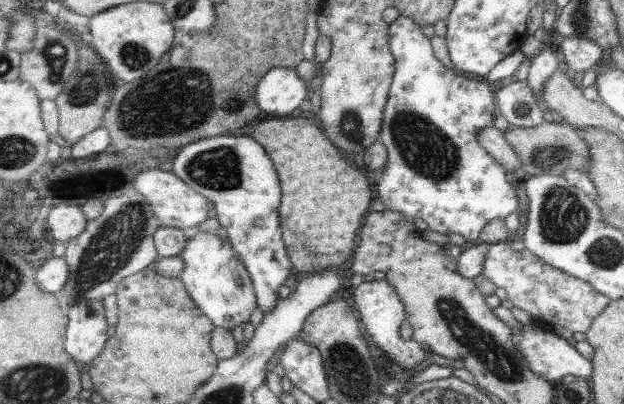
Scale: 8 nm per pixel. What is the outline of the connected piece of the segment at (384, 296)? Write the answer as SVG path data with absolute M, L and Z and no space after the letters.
M374 279L372 281L362 282L354 289L354 301L356 311L362 321L362 326L366 332L380 348L382 354L387 357L388 361L396 363L400 369L412 369L414 365L418 365L424 359L424 351L420 349L420 345L416 341L402 341L400 337L400 325L405 317L405 309L402 309L402 300L396 287L390 285L388 281Z

